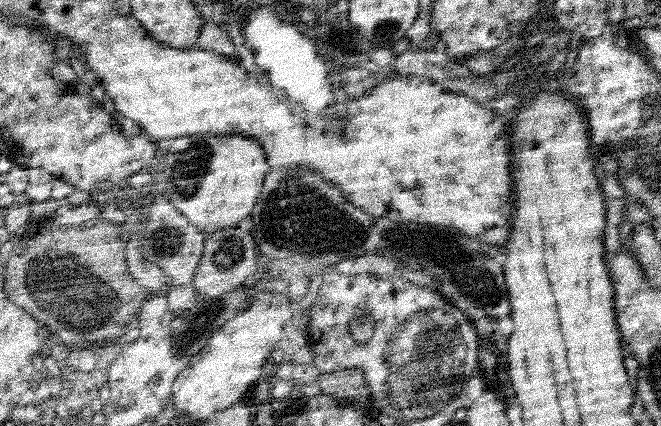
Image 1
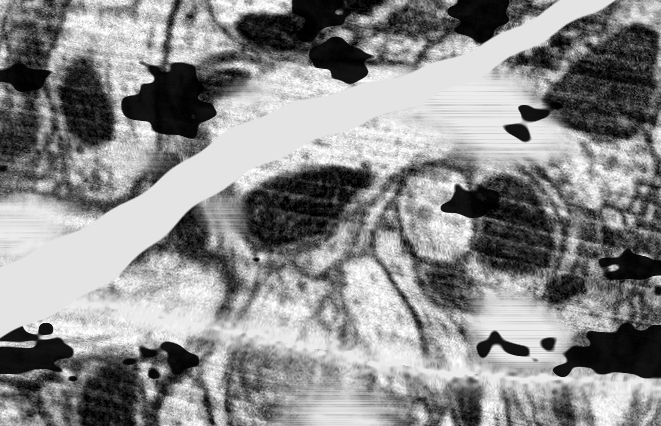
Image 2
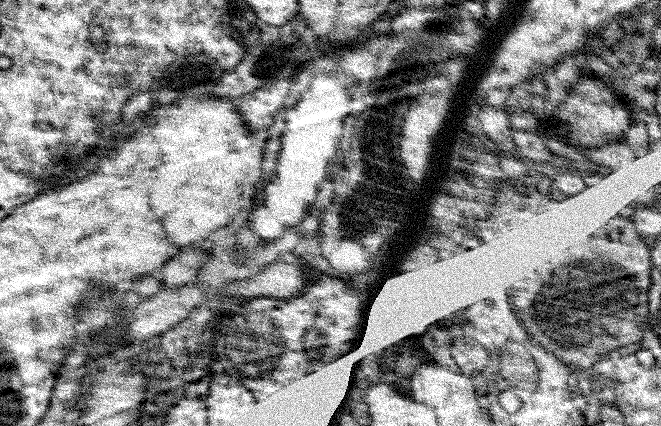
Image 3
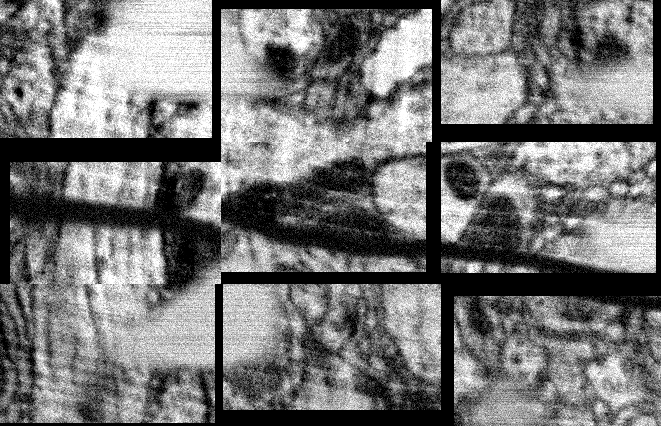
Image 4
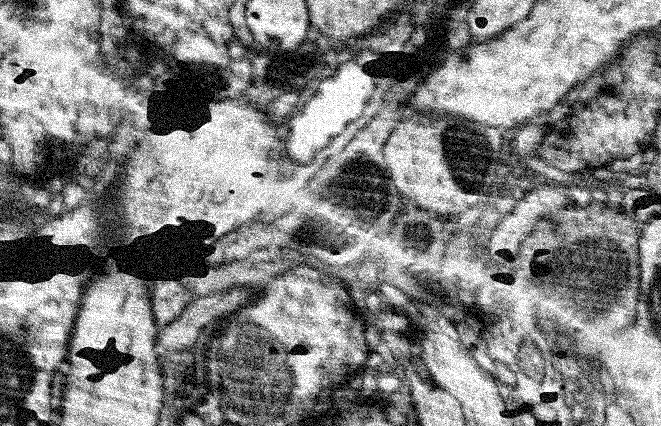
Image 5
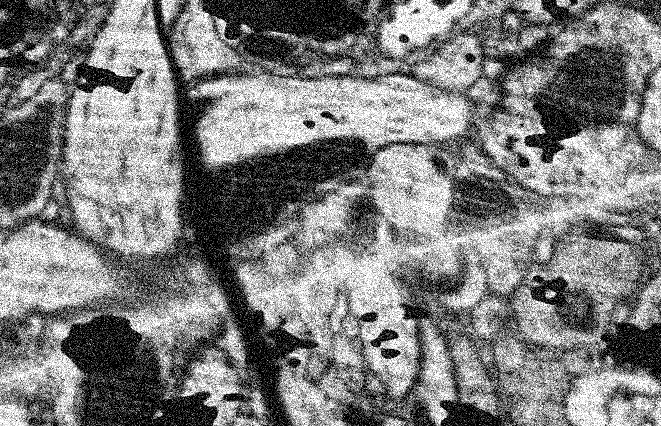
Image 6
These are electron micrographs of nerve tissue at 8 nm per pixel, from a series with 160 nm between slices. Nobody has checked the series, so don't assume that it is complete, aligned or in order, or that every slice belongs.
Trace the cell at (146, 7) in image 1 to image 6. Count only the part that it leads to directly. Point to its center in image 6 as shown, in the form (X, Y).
(451, 69)

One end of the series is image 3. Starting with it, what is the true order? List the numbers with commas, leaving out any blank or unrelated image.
3, 5, 1, 4, 6, 2

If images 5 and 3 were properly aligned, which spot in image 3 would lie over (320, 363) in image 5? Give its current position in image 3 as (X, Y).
(316, 344)

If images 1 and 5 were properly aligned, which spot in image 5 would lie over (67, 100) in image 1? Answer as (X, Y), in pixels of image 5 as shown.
(593, 97)

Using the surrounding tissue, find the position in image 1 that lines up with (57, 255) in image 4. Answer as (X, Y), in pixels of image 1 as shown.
(607, 254)

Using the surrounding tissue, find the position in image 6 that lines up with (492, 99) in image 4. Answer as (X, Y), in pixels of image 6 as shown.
(469, 111)

